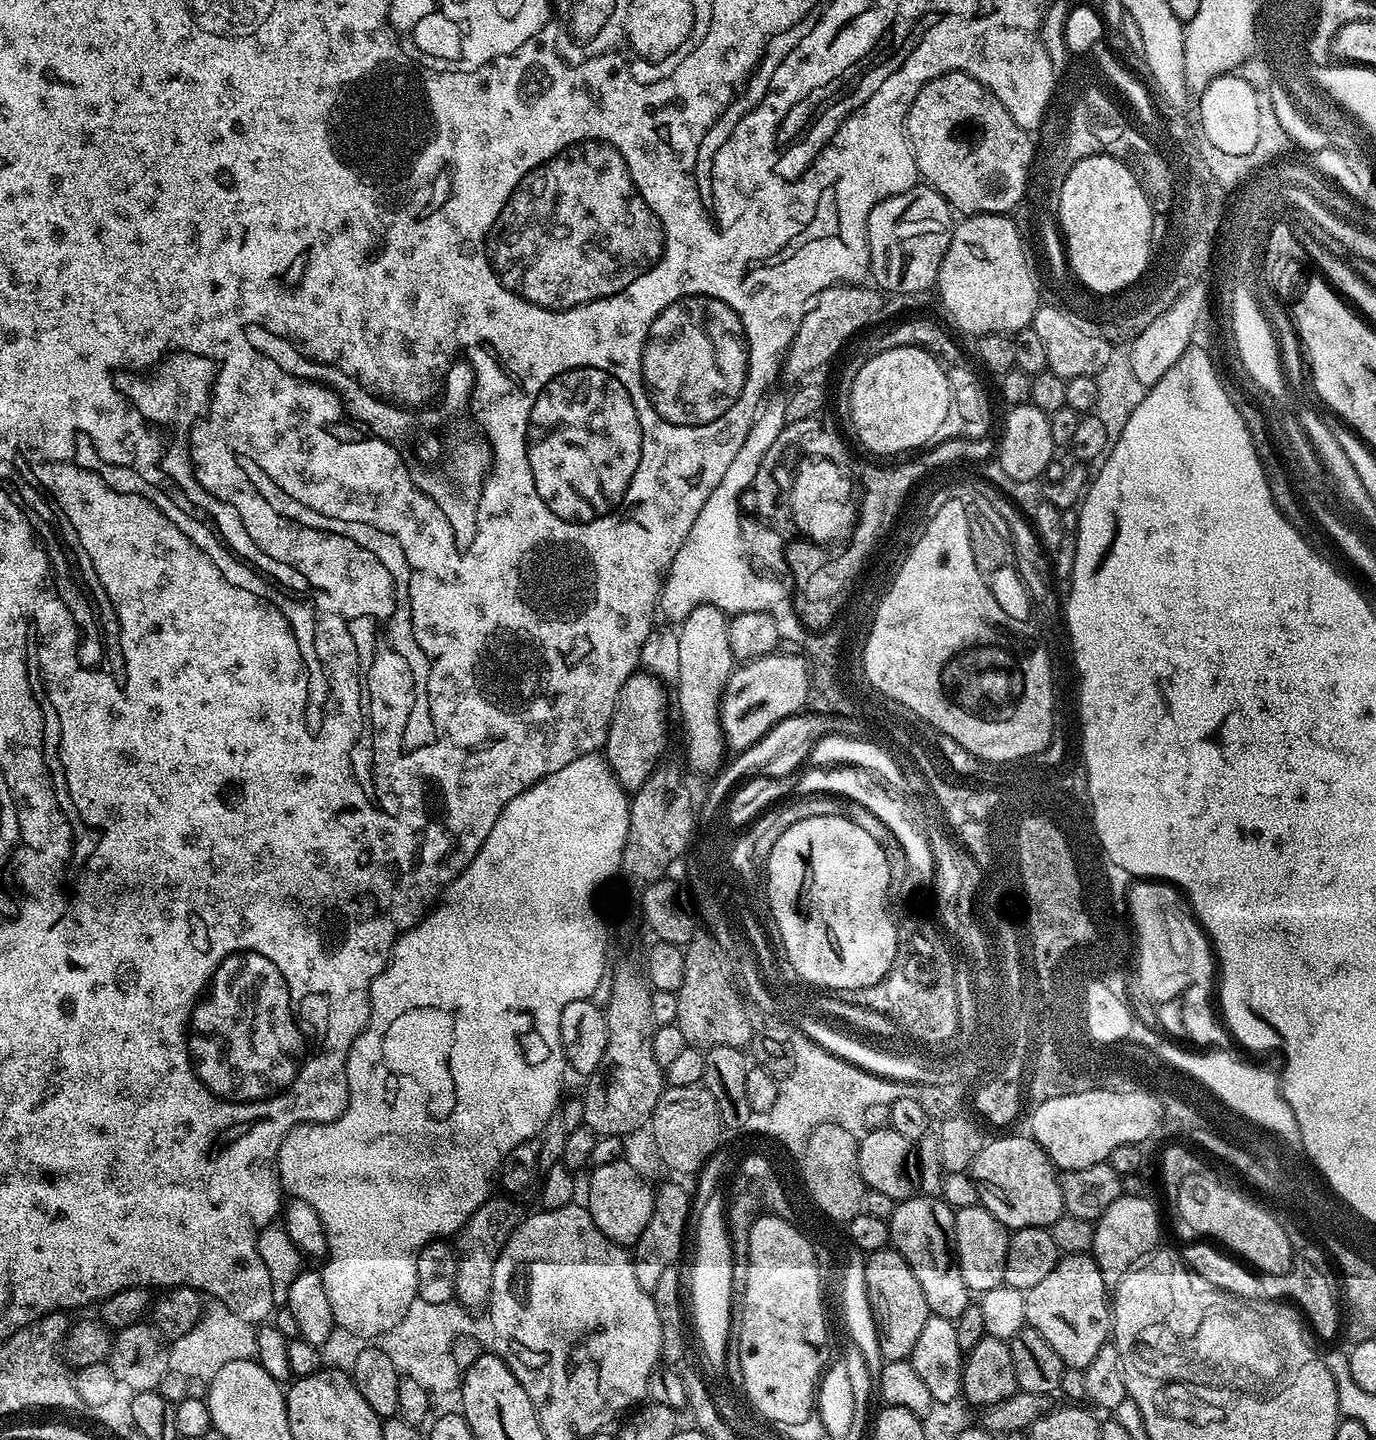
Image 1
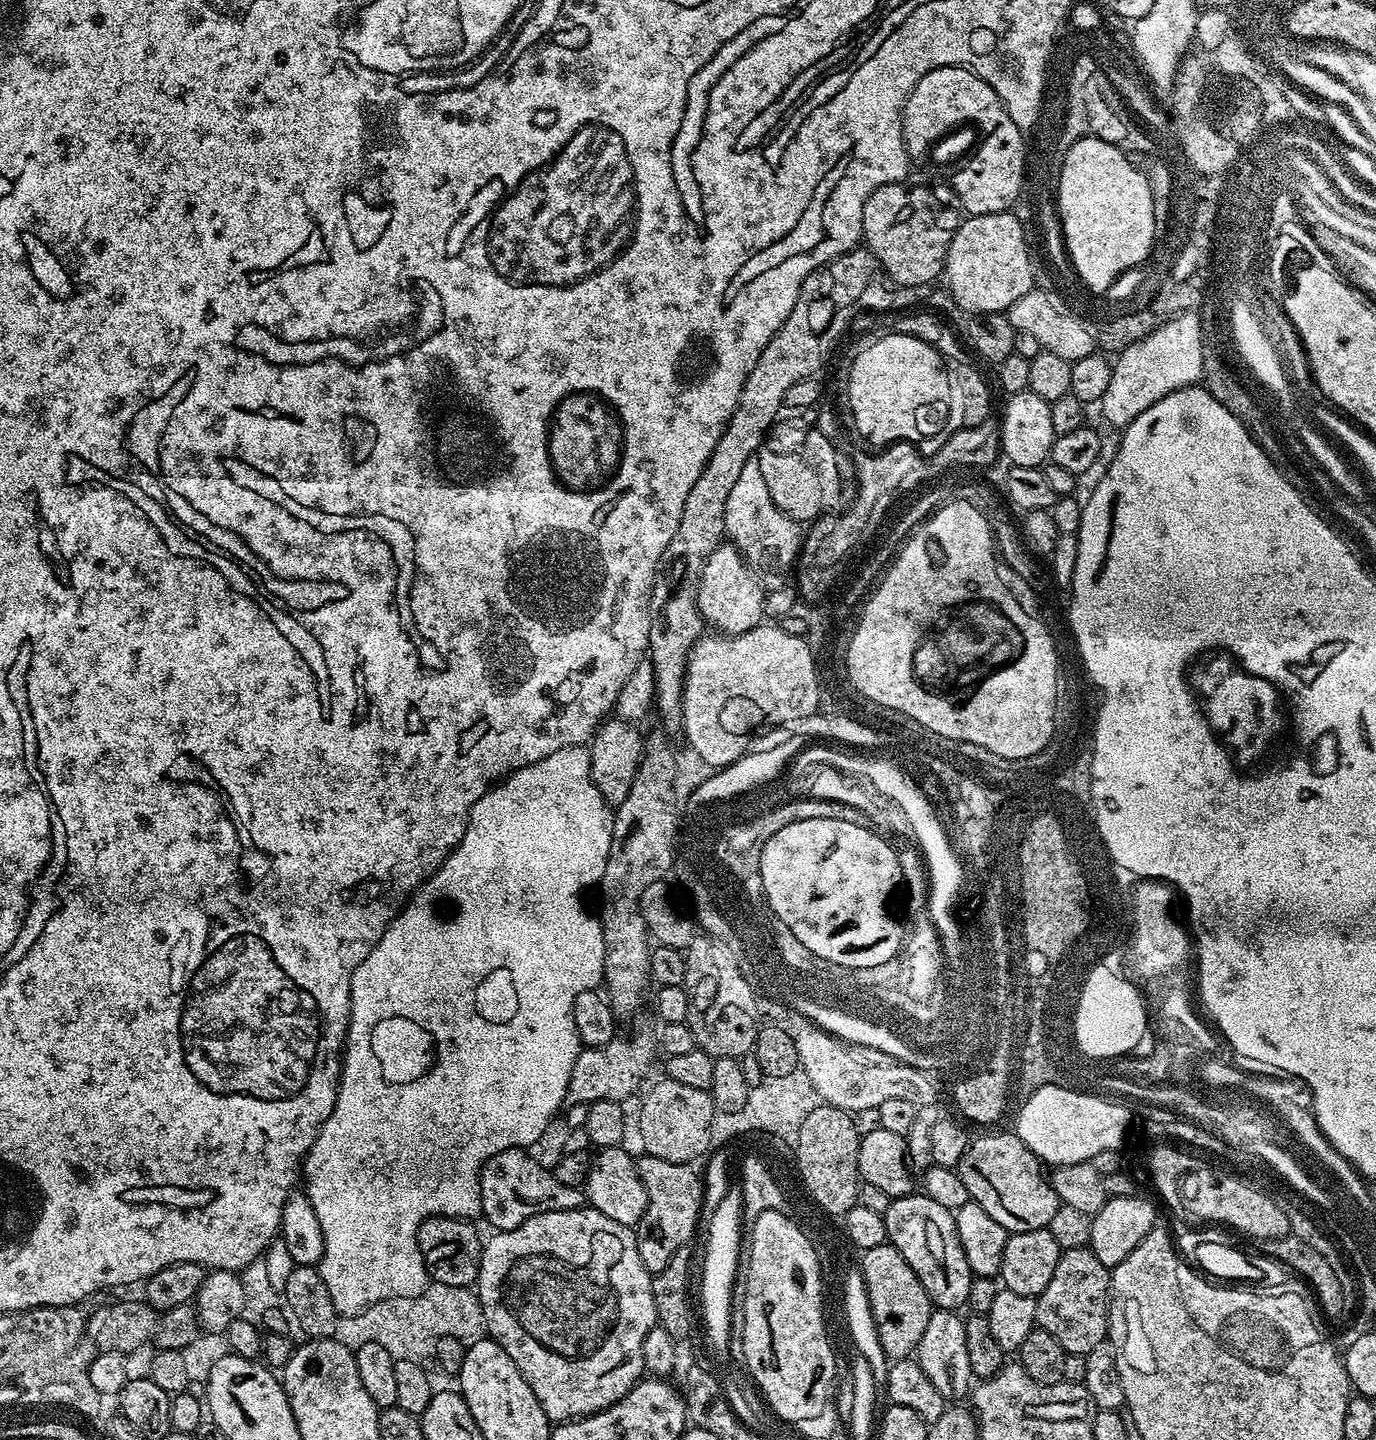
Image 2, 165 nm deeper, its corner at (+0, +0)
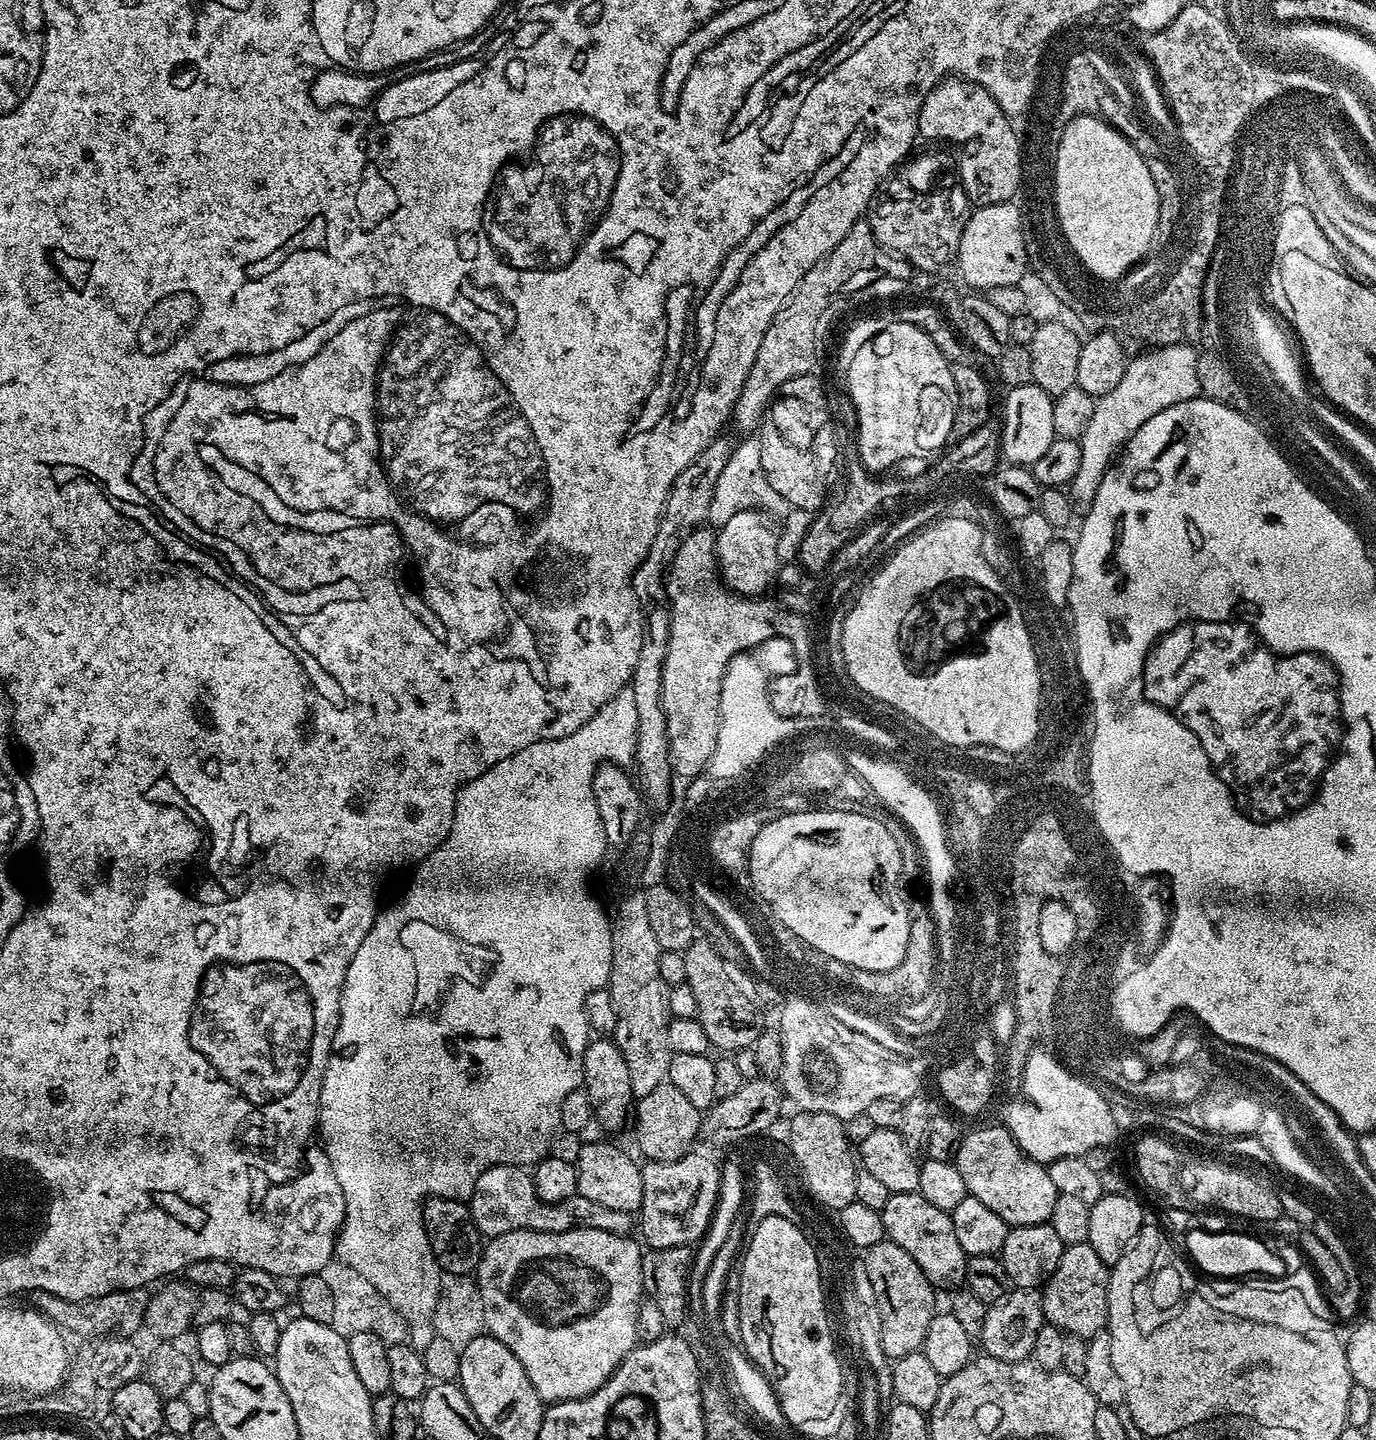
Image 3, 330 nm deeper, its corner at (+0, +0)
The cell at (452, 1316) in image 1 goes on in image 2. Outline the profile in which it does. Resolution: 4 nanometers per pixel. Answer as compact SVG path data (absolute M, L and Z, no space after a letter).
M432 1282L425 1292L414 1298L390 1298L371 1304L357 1316L340 1316L334 1339L353 1350L358 1346L366 1346L366 1342L378 1342L378 1346L386 1346L386 1350L390 1350L396 1361L424 1362L427 1356L429 1359L435 1353L438 1338L480 1338L485 1332L484 1311L479 1296L472 1288L442 1286Z

